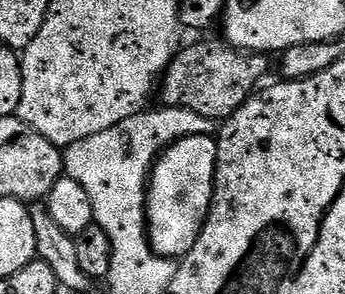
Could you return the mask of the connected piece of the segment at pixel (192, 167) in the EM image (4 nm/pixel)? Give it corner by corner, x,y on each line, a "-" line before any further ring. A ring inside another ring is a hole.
186,135
158,156
146,197
146,233
157,255
178,261
196,245
214,203
217,164
218,140
214,135

